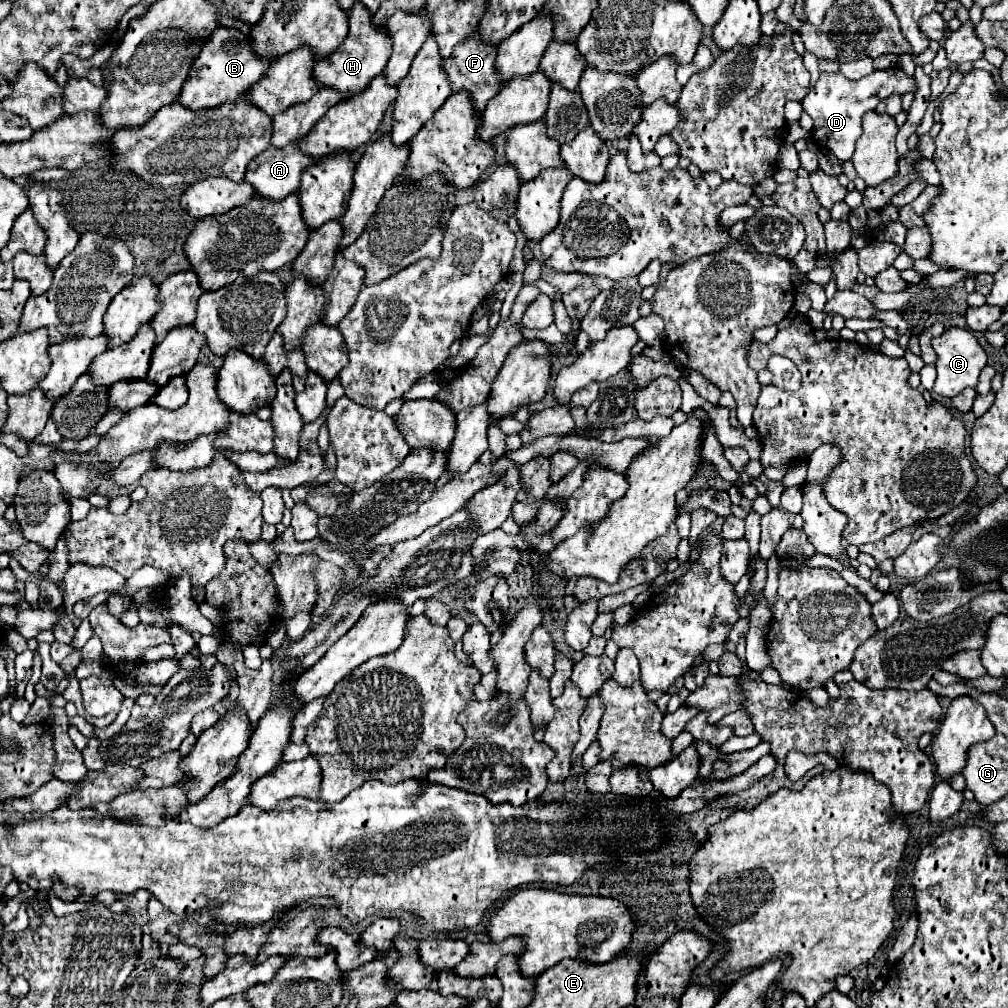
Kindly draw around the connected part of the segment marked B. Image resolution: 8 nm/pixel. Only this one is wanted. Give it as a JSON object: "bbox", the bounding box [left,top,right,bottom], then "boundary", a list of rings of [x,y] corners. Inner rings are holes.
{"bbox":[179,27,269,109],"boundary":[[[217,27],[201,47],[201,53],[191,63],[191,71],[187,81],[181,87],[179,103],[187,105],[187,109],[209,109],[223,105],[227,101],[241,99],[251,85],[255,85],[261,77],[269,61],[261,61],[255,53],[251,53],[251,41],[239,29]]]}

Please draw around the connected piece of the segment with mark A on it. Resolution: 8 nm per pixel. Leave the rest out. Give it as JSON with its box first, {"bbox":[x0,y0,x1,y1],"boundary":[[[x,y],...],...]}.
{"bbox":[245,143,313,201],"boundary":[[[297,143],[283,149],[269,147],[247,165],[245,181],[251,183],[257,197],[283,201],[299,189],[301,173],[309,165],[313,165],[313,161],[299,151]]]}

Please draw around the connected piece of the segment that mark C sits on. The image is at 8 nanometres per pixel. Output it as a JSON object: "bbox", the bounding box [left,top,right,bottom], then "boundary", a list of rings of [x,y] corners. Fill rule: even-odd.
{"bbox":[931,327,987,397],"boundary":[[[951,327],[947,329],[941,337],[931,339],[931,345],[937,353],[937,381],[933,391],[941,397],[955,397],[957,393],[961,393],[967,387],[975,387],[979,383],[979,373],[981,369],[987,365],[987,353],[981,349],[981,345],[977,343],[977,339],[973,337],[973,333],[959,329],[959,327]]]}

